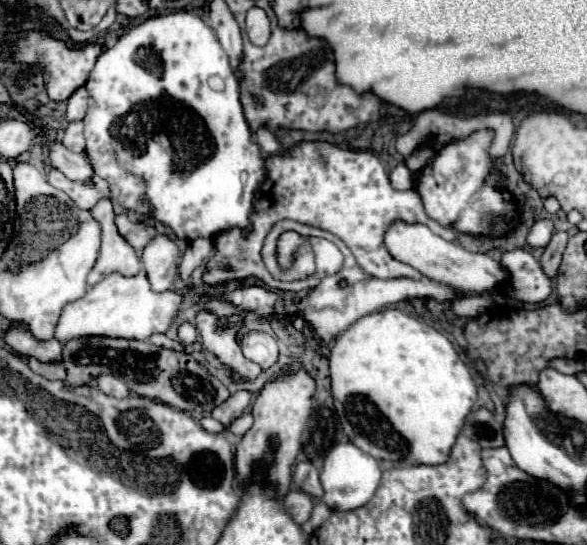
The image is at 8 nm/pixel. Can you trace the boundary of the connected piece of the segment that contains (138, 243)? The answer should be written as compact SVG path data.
M119 206L115 208L115 226L119 228L119 234L123 236L123 240L127 240L127 244L131 244L135 248L135 252L139 252L139 254L155 236L153 228L145 228L143 224L133 222L129 218L129 214L123 212Z

